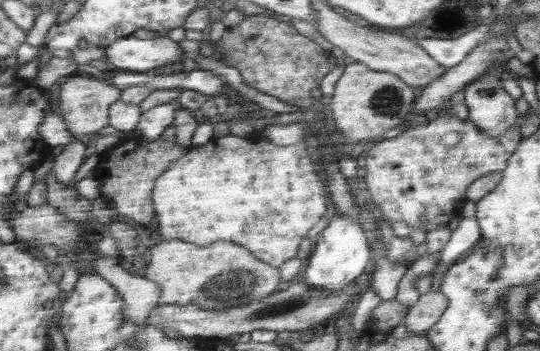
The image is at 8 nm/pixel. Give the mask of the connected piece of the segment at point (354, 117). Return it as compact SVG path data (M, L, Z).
M347 61L345 70L342 71L341 77L339 77L334 87L330 102L330 112L338 131L344 139L349 143L357 143L357 141L363 141L363 139L371 139L377 137L377 135L383 135L389 129L399 128L401 123L408 123L405 121L405 115L411 111L413 99L415 99L413 89L409 87L408 82L401 81L397 74L369 69L363 63Z

